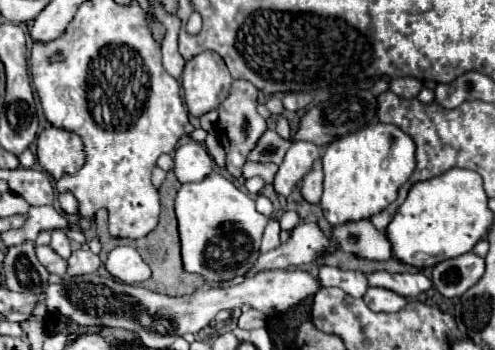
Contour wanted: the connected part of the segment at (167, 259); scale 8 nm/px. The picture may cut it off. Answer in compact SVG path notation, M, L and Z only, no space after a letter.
M168 170L166 174L166 180L164 184L160 186L160 204L162 204L162 212L160 212L160 222L158 226L144 238L138 238L138 240L130 240L130 238L114 238L110 236L108 232L108 212L106 210L98 210L96 216L94 216L94 222L96 222L96 236L100 238L102 242L102 252L100 252L100 258L102 262L106 262L106 256L112 248L116 246L132 246L140 252L140 256L144 258L144 262L150 266L152 270L152 276L142 282L142 286L146 290L152 290L152 292L158 292L158 294L166 294L166 296L172 296L172 298L182 298L182 296L190 296L196 288L202 286L202 278L198 276L192 276L192 274L186 274L182 272L182 264L180 264L180 240L178 240L178 230L176 230L176 216L174 216L174 198L176 198L176 190L180 188L182 184L178 182L178 178L174 176L172 170Z

